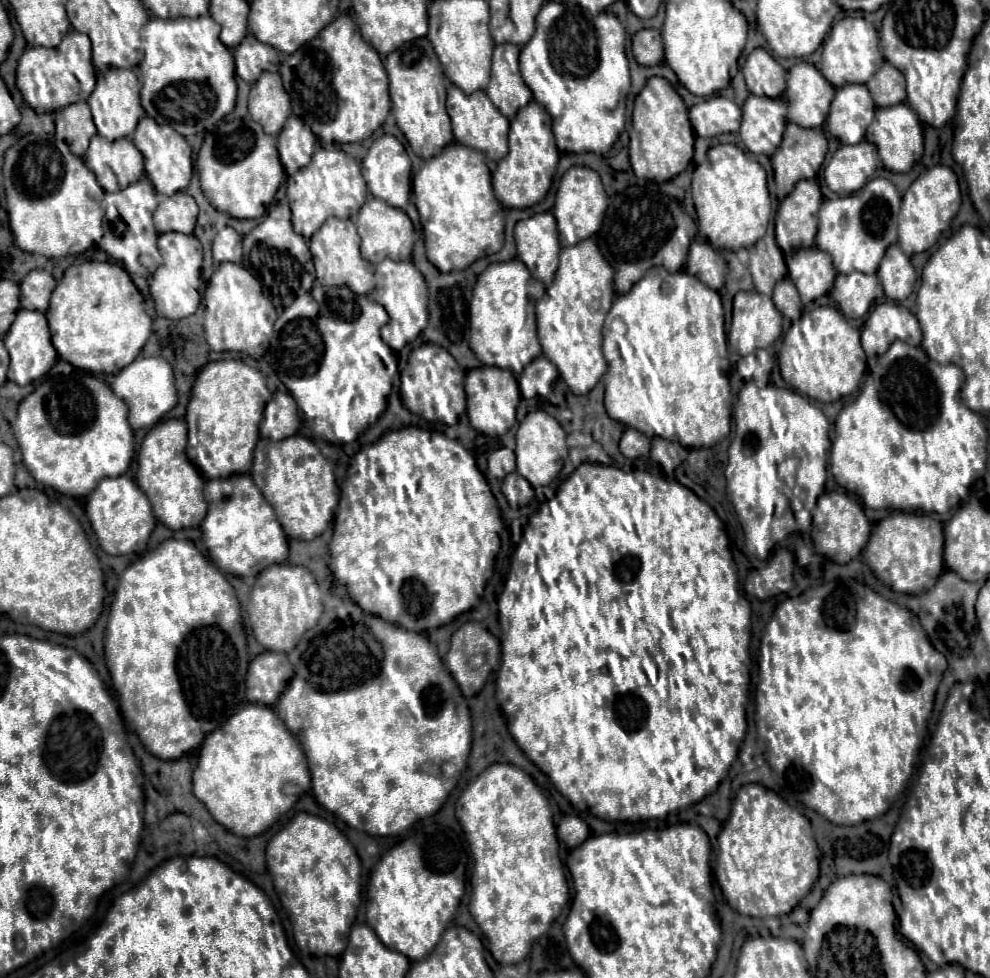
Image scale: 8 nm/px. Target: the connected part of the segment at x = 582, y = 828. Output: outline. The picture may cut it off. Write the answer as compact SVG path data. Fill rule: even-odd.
M567 815L561 819L557 833L567 843L567 847L577 847L589 837L589 825L577 815Z

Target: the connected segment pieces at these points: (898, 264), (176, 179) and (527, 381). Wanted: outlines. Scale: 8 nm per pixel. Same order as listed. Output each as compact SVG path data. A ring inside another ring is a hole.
M895 243L885 253L881 267L877 271L884 294L893 301L905 301L915 285L915 269L909 261L909 257L901 251L901 247Z
M143 117L133 135L133 143L143 153L145 173L161 195L173 195L177 191L183 191L189 185L193 175L191 147L183 139L183 135L179 135L175 129L171 129L169 125L159 125L155 119Z
M543 355L537 357L519 375L519 388L522 397L527 399L537 397L537 395L546 397L551 393L558 375L557 367L553 367L553 363L549 363L549 359L545 359Z

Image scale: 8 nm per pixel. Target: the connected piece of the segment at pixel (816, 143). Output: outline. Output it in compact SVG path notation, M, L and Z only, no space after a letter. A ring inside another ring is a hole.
M789 123L783 135L781 147L773 155L773 171L775 171L775 183L777 183L777 197L783 199L793 191L795 183L799 179L813 179L823 165L827 155L827 139L821 129L803 129L795 123Z

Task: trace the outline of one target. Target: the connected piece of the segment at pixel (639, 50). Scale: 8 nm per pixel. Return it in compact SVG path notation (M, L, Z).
M641 29L633 35L633 55L639 65L657 65L663 61L663 39L655 29Z

